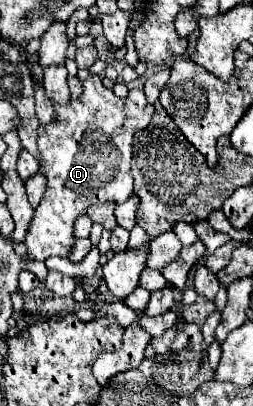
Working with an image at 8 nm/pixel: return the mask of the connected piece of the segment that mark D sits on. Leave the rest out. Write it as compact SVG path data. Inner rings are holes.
M89 75L83 81L83 95L71 97L71 103L67 107L55 107L57 121L55 125L43 125L39 127L39 151L43 159L43 173L47 177L47 189L45 195L35 209L35 217L29 225L25 245L31 259L45 261L51 255L59 255L69 259L75 247L75 235L73 227L77 217L87 213L87 207L95 203L123 203L133 193L133 177L131 177L131 143L133 135L139 129L145 129L153 115L153 105L147 103L145 93L141 89L131 89L125 99L117 97L111 89L107 89L97 75Z

